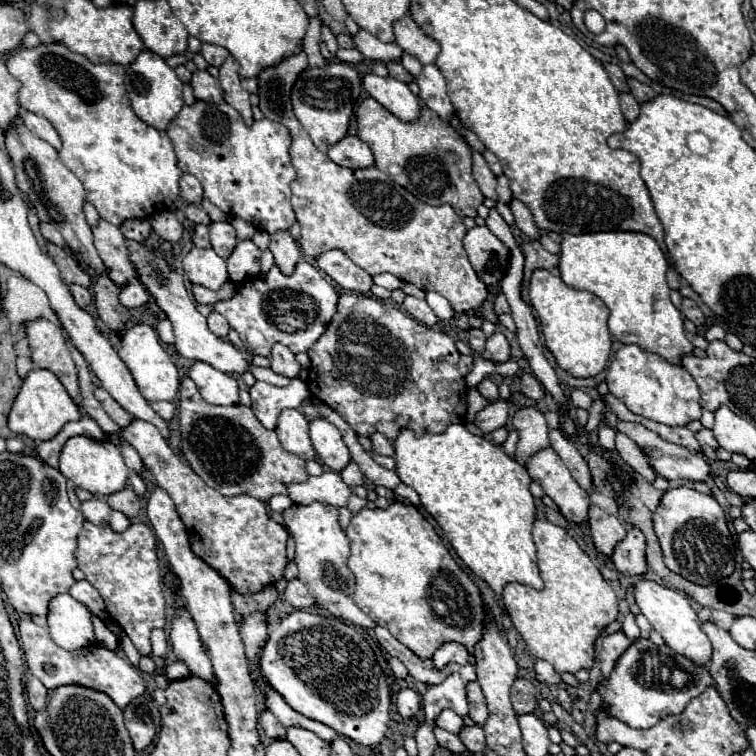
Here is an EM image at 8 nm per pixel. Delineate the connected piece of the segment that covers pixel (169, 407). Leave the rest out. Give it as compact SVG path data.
M153 402L151 404L153 410L163 418L163 420L171 420L175 414L175 404L173 402Z

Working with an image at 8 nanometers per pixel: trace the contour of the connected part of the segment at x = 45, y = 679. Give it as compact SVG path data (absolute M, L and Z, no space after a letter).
M31 618L19 620L19 634L21 634L29 672L35 678L39 678L49 690L63 686L63 684L81 684L87 688L103 690L105 694L109 694L113 698L113 702L119 708L125 708L133 698L137 698L145 692L145 684L139 676L139 670L133 668L129 664L129 660L121 658L123 654L117 654L117 652L113 652L101 644L91 644L91 646L73 650L73 652L63 650L51 640L49 630L45 626L35 624Z

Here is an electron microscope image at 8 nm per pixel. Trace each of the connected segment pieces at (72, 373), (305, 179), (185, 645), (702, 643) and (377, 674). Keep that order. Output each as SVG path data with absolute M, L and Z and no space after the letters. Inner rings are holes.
M45 318L33 320L27 324L27 340L31 348L31 360L35 362L35 366L51 370L61 380L69 396L77 400L79 398L77 368L65 346L61 328Z
M301 52L259 74L261 112L269 120L285 124L293 138L289 154L297 178L291 184L291 204L297 222L301 224L299 244L303 252L317 258L323 252L337 248L371 276L389 272L425 292L439 292L449 300L457 314L475 310L487 298L489 290L475 274L463 250L461 240L467 228L461 218L449 204L431 206L417 200L375 166L363 170L343 168L329 160L325 152L317 150L301 122L295 118L289 102L291 88L305 66L307 56Z
M177 606L177 618L171 624L169 638L173 642L173 652L177 654L179 660L183 660L189 666L191 674L201 676L207 682L215 682L209 654L205 652L203 642L199 640L197 628L193 624L193 618L185 606Z
M639 580L635 584L635 600L641 610L641 614L651 622L651 626L663 636L665 644L673 648L677 654L683 654L685 658L693 660L695 664L707 664L711 660L711 642L701 630L701 622L697 618L697 612L691 608L689 598L683 592L671 590L655 580Z
M291 612L271 628L259 656L259 672L267 684L299 714L323 722L339 734L363 744L379 744L389 726L389 686L367 640L345 624L345 632L325 632L325 624L343 624L311 612Z

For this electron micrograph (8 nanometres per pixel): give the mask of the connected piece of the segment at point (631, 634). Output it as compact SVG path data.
M627 614L627 616L625 616L621 632L625 632L625 636L627 636L631 642L637 642L637 640L639 640L639 628L637 628L637 624L635 624L635 616L633 616L633 614Z

